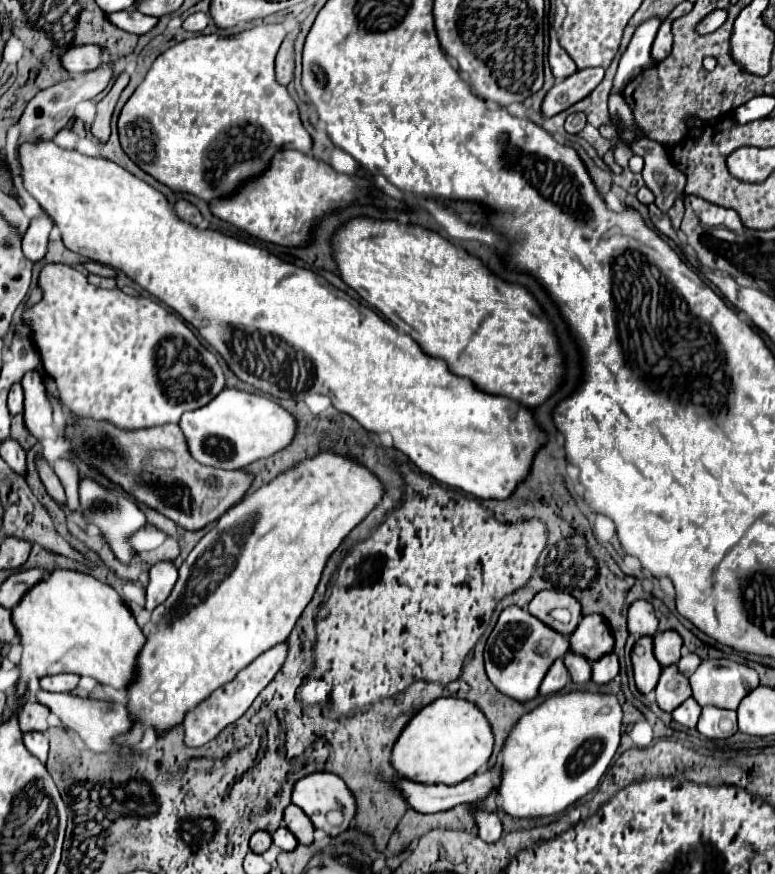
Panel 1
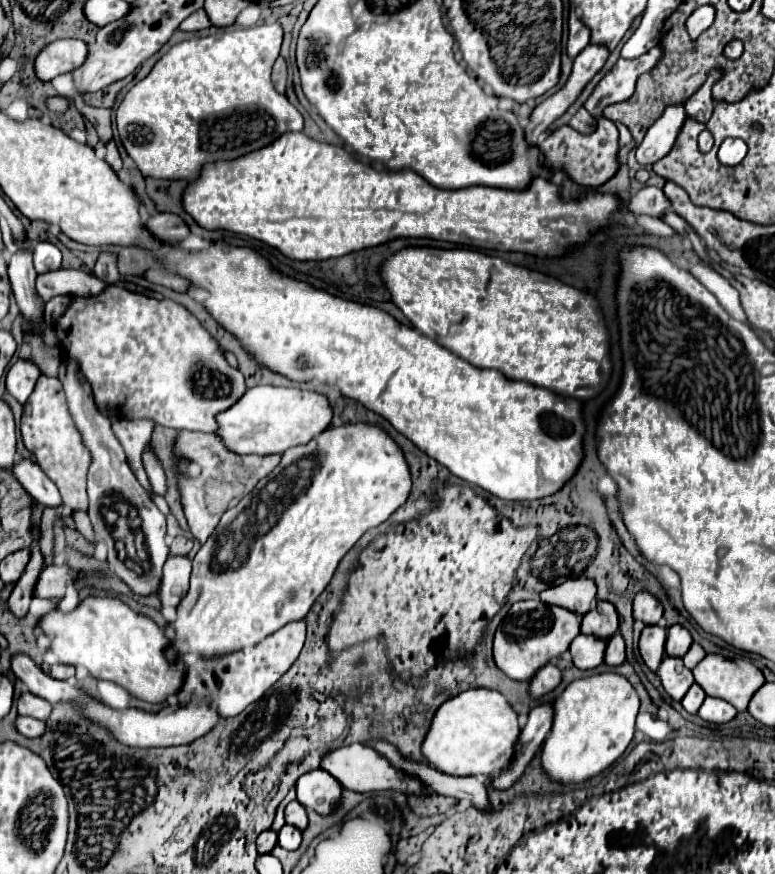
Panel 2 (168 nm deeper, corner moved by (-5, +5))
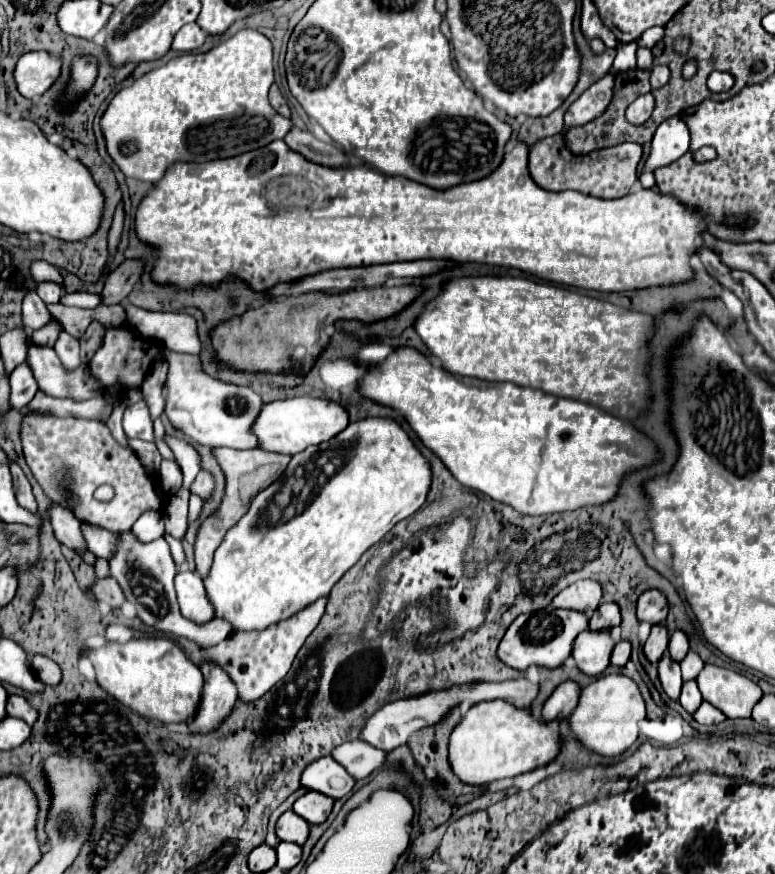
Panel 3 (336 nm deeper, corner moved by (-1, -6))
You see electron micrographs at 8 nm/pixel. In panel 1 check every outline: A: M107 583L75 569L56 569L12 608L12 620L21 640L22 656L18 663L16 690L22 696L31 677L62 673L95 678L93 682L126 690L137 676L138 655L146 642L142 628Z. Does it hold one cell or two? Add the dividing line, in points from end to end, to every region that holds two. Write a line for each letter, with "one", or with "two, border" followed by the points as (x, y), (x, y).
A: one

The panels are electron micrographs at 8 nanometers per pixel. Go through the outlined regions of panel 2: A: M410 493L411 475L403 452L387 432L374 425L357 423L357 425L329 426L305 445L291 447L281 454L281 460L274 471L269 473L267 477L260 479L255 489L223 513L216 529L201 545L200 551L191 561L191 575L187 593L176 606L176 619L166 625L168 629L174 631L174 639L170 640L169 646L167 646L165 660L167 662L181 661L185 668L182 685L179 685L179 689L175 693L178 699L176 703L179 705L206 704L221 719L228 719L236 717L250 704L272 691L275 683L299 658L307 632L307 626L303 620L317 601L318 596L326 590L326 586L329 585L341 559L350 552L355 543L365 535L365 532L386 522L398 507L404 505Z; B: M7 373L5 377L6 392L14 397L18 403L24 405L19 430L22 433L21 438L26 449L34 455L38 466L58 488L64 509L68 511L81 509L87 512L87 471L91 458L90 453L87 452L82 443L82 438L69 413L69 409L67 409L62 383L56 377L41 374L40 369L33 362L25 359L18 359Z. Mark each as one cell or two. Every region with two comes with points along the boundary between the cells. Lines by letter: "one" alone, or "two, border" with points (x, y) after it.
A: two, border (302, 620), (290, 621), (256, 645), (220, 658), (201, 659), (187, 654), (179, 660)
B: two, border (40, 373), (32, 389), (24, 404)

